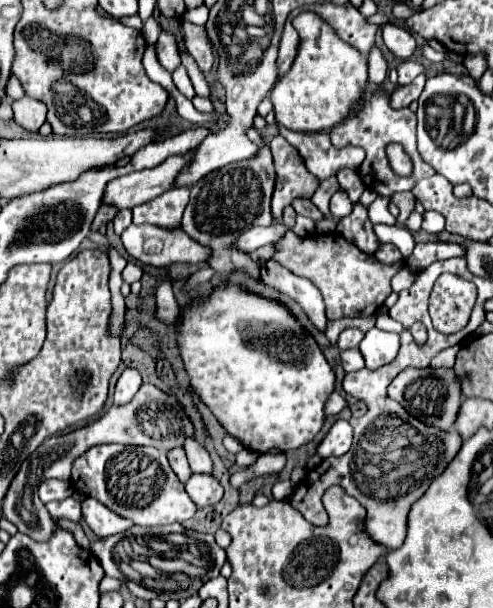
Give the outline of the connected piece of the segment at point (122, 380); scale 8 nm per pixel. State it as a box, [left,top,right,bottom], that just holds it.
[115,368,141,406]

